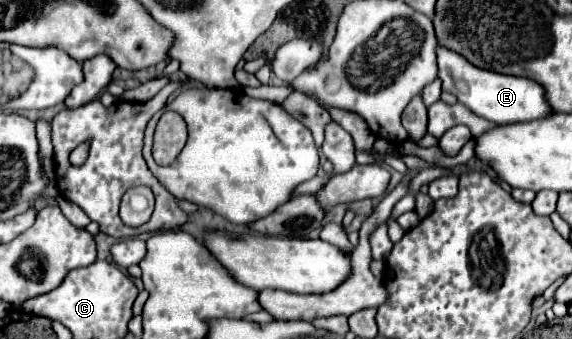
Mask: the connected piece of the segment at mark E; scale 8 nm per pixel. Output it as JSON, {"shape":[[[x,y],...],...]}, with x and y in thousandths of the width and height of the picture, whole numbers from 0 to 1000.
{"shape":[[[767,139],[764,145],[764,227],[774,245],[774,268],[799,286],[802,304],[809,304],[820,327],[827,327],[837,345],[848,345],[851,357],[862,357],[869,369],[883,363],[907,363],[907,357],[932,357],[946,351],[963,333],[963,316],[953,292],[953,268],[935,239],[925,239],[918,227],[897,227],[897,221],[876,221],[851,204],[834,204],[820,192],[806,162]]]}

